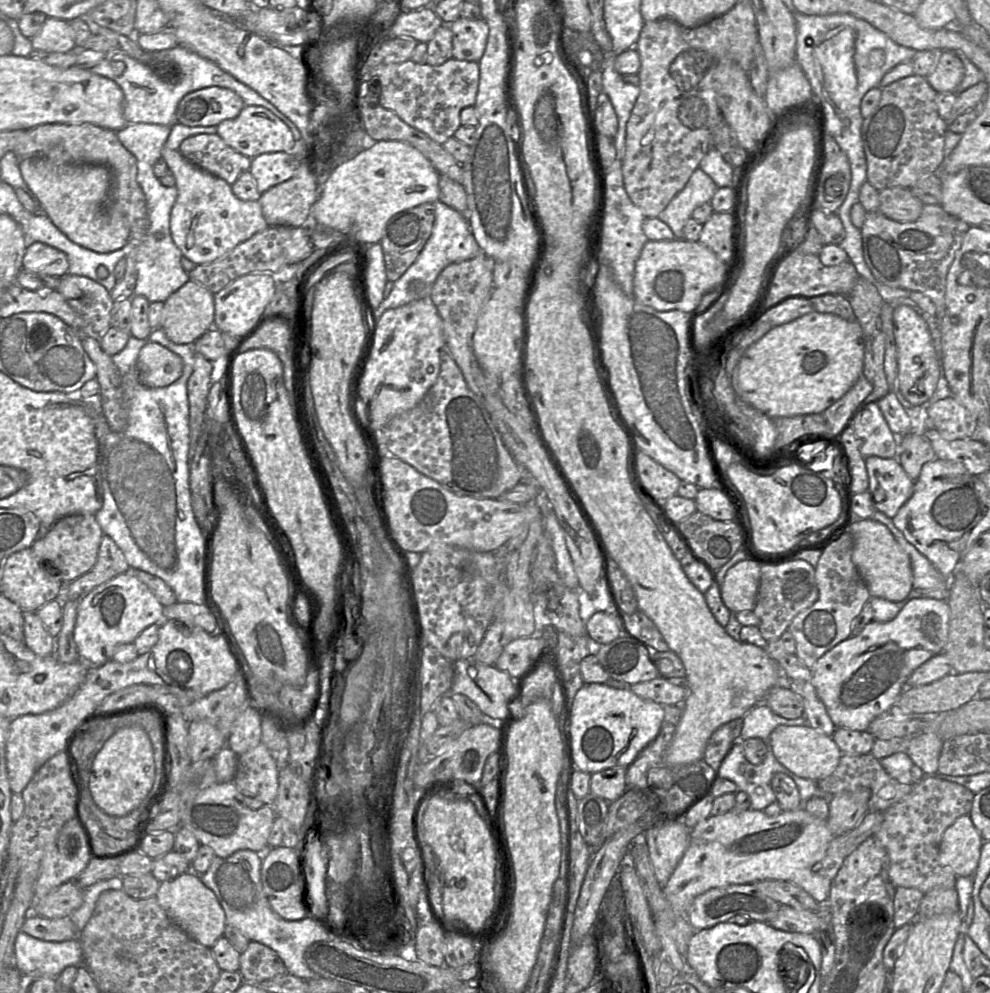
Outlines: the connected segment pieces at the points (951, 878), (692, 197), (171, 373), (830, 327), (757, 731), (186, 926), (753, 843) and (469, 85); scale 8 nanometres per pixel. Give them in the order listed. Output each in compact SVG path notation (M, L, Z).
M927 775L913 784L907 796L884 811L883 823L875 836L888 853L888 874L896 888L915 888L923 894L937 887L955 888L957 876L938 861L939 845L945 830L960 816L969 815L974 796L962 785Z
M698 167L684 188L657 216L673 231L676 239L684 239L684 226L693 211L705 202L710 202L718 186L713 179Z
M148 341L138 354L139 379L148 388L172 384L180 378L182 370L181 357L158 343Z
M813 311L792 322L773 327L748 347L731 376L731 384L742 401L771 419L819 414L852 388L863 373L863 365L864 342L860 324L833 314Z
M765 703L758 704L743 717L740 741L758 738L769 743L769 737L778 726L809 726L805 717L786 719L775 714Z
M192 870L174 879L160 882L155 896L170 920L203 946L212 948L223 936L226 926L225 912L214 892L207 888L199 875Z
M753 809L745 811L730 811L722 816L710 816L707 819L699 822L695 827L689 830L689 845L679 864L669 878L667 884L662 888L662 890L667 900L672 905L673 909L679 914L685 914L685 917L693 900L698 895L701 895L710 889L726 887L735 884L754 884L765 880L791 882L801 887L819 904L825 903L828 900L830 894L832 881L816 874L815 872L813 872L812 868L816 863L820 862L825 857L826 851L833 839L834 836L828 827L828 822L811 815L809 812L806 811L806 809L798 809L795 811L782 811L779 815L773 817L767 816L764 811Z
M454 57L450 58L446 62L440 65L429 65L426 63L416 63L411 58L402 63L392 63L392 64L380 64L375 68L375 77L377 84L380 87L380 104L392 110L400 119L402 119L408 125L418 129L419 131L427 134L431 139L439 144L443 144L448 138L454 136L455 131L461 125L460 123L460 112L463 108L468 106L474 106L476 101L476 95L479 86L479 64L476 61L466 61L458 60Z

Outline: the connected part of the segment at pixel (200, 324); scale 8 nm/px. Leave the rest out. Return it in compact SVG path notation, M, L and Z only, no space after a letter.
M189 280L164 302L162 328L176 344L193 344L214 327L214 294Z

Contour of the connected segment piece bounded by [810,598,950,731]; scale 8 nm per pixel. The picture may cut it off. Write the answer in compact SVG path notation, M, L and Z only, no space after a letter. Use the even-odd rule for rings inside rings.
M931 598L912 599L908 603L906 603L906 605L901 609L901 611L893 620L884 623L877 621L872 621L868 623L857 636L849 637L848 639L842 641L833 649L825 653L822 657L820 657L814 664L814 666L810 669L812 672L812 683L816 689L818 697L824 704L827 713L836 728L845 728L855 731L867 731L870 723L876 717L878 717L879 715L887 711L889 708L891 708L893 705L895 705L899 696L907 687L906 682L909 676L913 673L913 671L933 656L942 653L948 639L949 618L950 609L947 600L937 600Z

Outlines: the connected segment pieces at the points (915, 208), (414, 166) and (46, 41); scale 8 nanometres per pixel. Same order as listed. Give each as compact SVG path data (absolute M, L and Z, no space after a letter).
M904 187L880 190L879 201L879 212L897 222L914 222L924 207L911 189Z
M399 140L377 141L354 158L339 163L320 180L320 194L310 209L310 222L348 235L364 244L380 243L388 220L396 213L439 200L440 173L418 149Z
M47 17L41 30L30 40L33 50L45 52L66 53L76 46L69 22L53 17Z

